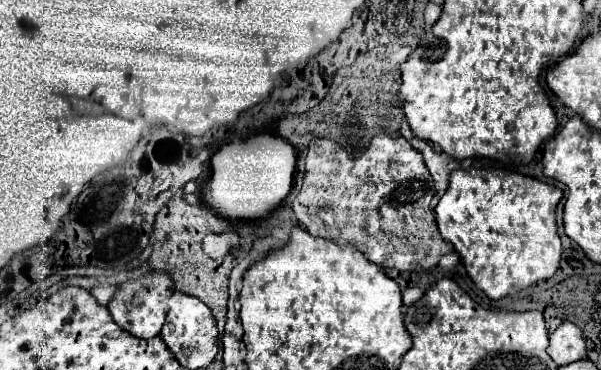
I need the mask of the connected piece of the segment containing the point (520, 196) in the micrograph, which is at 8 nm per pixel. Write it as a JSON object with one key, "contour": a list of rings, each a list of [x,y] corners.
{"contour":[[[458,169],[450,175],[446,195],[434,213],[440,235],[454,245],[474,285],[492,301],[498,301],[556,273],[562,257],[556,229],[556,205],[560,199],[562,191],[558,187],[520,173]]]}

